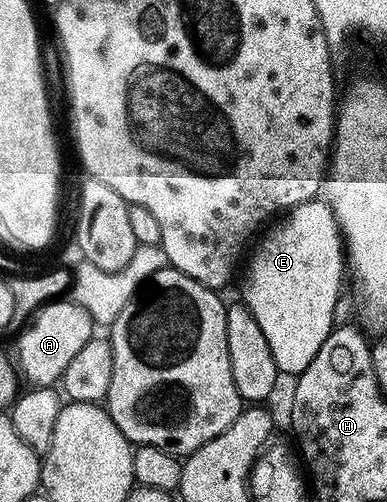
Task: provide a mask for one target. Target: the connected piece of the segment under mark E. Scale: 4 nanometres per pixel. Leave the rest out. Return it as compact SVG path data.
M317 198L302 202L280 219L267 229L268 233L265 231L259 237L261 240L256 253L247 257L242 302L250 314L254 314L258 326L262 326L266 342L270 342L277 373L284 375L285 372L290 378L296 378L314 361L314 356L334 329L332 319L336 316L336 303L340 300L340 283L346 280L346 253L340 227L327 200Z

